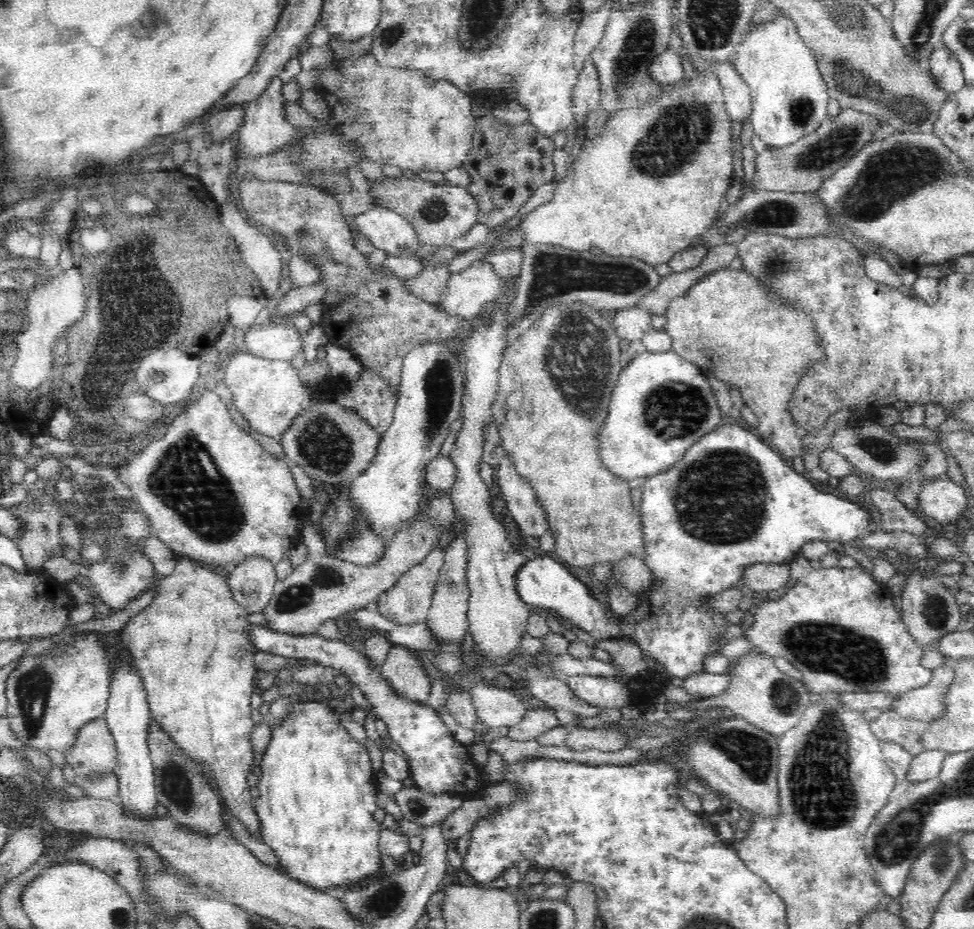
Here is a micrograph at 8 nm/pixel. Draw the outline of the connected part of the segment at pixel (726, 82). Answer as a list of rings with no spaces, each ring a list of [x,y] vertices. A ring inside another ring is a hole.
[[[732,61],[716,62],[712,64],[712,69],[720,77],[722,90],[725,92],[725,107],[729,117],[742,126],[746,120],[751,119],[752,102],[751,93],[746,83],[735,72]]]

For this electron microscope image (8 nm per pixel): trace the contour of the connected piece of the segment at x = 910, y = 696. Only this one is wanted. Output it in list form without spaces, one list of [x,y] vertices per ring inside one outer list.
[[[946,659],[940,666],[933,668],[932,680],[922,688],[912,689],[903,694],[900,700],[892,702],[886,709],[896,709],[904,717],[938,719],[943,713],[943,698],[947,686],[954,678],[956,661]]]

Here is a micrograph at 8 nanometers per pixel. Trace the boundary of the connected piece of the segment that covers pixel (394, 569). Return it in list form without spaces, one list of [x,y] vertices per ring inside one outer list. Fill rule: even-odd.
[[[448,496],[428,499],[419,515],[402,529],[396,531],[386,543],[382,558],[366,566],[358,566],[340,560],[326,553],[319,530],[312,522],[302,530],[303,543],[306,544],[306,560],[294,568],[294,572],[277,582],[268,604],[263,610],[267,628],[290,634],[315,634],[315,628],[327,618],[335,619],[344,612],[362,609],[372,604],[382,591],[390,590],[402,574],[409,568],[420,564],[440,540],[454,530],[456,512]]]

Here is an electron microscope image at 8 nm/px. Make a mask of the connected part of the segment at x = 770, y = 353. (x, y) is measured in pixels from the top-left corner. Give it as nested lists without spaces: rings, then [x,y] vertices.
[[[731,267],[722,268],[700,280],[685,298],[675,300],[665,317],[667,326],[664,331],[672,338],[672,348],[676,354],[697,365],[703,370],[703,374],[738,388],[743,402],[758,418],[756,430],[759,438],[766,442],[770,449],[788,458],[804,454],[802,440],[796,434],[797,426],[792,414],[787,410],[787,400],[806,366],[818,360],[818,354],[822,354],[822,350],[814,346],[816,333],[812,334],[814,327],[810,326],[810,318],[804,318],[802,313],[790,314],[790,310],[778,310],[778,306],[770,306],[770,302],[762,298],[762,290],[754,286],[753,278],[745,274],[744,270]]]

